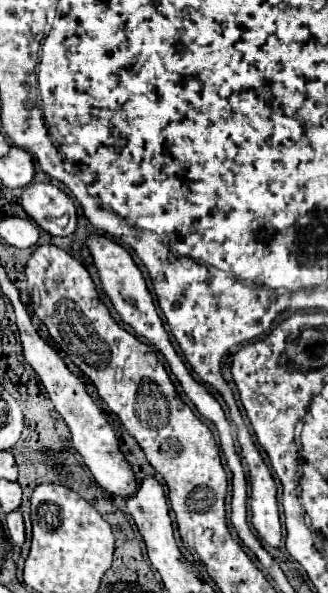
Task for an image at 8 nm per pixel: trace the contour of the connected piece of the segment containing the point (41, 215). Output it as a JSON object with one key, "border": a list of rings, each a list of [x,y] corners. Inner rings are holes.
{"border":[[[34,181],[34,183],[26,185],[24,193],[22,193],[22,207],[48,233],[52,233],[52,229],[54,229],[50,219],[62,217],[64,213],[70,215],[70,223],[64,229],[56,227],[58,233],[54,233],[54,235],[72,235],[76,231],[76,207],[74,207],[72,199],[50,183]]]}

